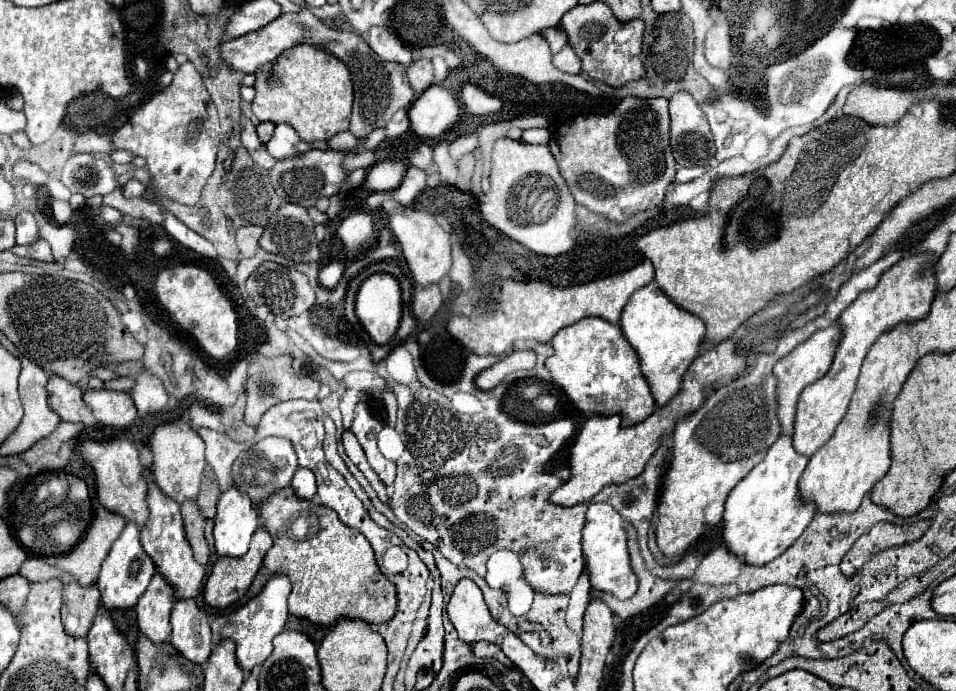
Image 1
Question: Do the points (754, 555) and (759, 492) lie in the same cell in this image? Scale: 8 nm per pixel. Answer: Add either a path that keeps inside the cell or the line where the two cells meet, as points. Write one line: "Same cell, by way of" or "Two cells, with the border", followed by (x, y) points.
Same cell, by way of (763, 522)

